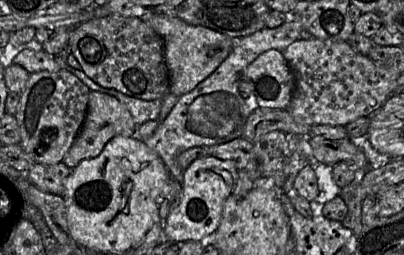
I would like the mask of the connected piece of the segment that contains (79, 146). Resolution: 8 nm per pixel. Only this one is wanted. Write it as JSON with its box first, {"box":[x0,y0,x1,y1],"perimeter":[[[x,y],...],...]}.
{"box":[63,89,138,169],"perimeter":[[[90,89],[87,94],[83,123],[63,162],[68,168],[74,169],[81,161],[97,157],[105,145],[119,135],[135,138],[138,127],[134,114],[122,99],[107,91]]]}

